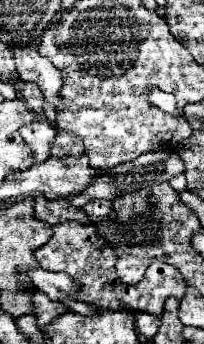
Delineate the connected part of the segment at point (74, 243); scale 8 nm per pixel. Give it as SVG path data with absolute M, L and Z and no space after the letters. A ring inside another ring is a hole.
M62 222L52 226L52 230L54 230L52 240L46 246L38 248L34 256L40 262L40 268L50 272L66 272L68 276L72 276L74 282L82 286L82 296L78 296L78 300L82 302L90 302L100 308L126 308L130 312L148 312L154 316L162 316L166 298L174 296L176 300L182 300L182 296L188 290L188 284L178 272L178 268L158 260L154 260L148 266L144 278L138 284L134 286L122 284L114 274L114 254L110 252L110 246L102 238L96 236L96 230L92 224ZM102 268L108 268L108 270L102 272Z

